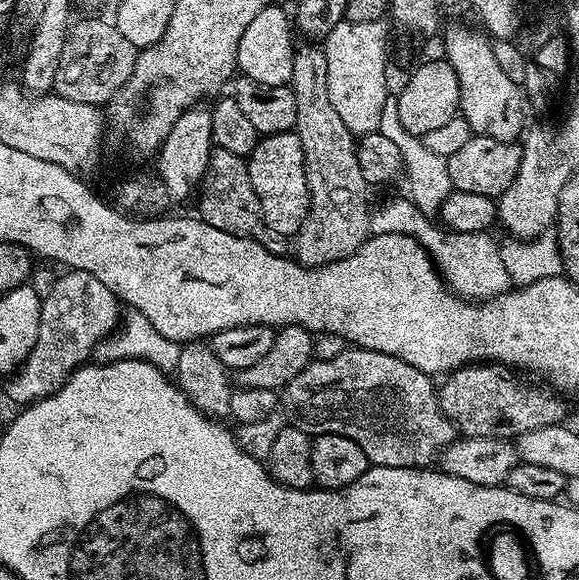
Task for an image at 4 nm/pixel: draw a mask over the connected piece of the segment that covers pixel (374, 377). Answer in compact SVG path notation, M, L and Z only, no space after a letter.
M344 348L330 360L309 362L282 391L282 414L285 419L310 436L337 434L346 436L366 452L369 463L386 468L428 468L444 449L458 438L456 426L442 412L436 395L438 386L429 375L389 354Z

